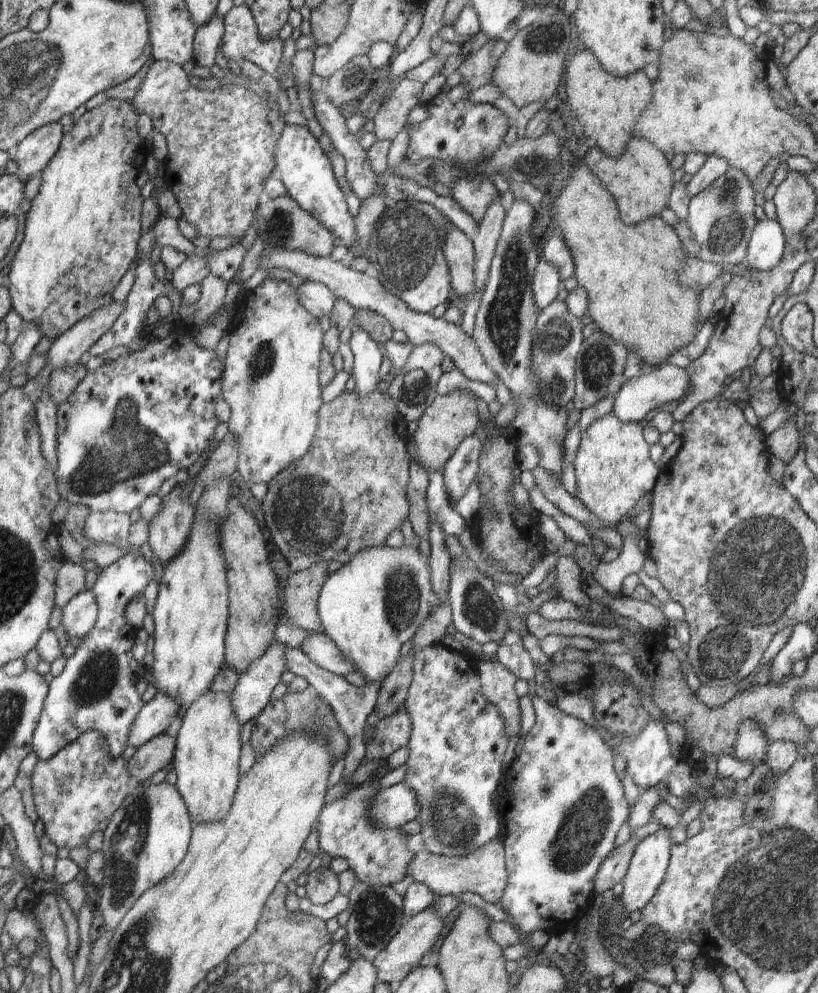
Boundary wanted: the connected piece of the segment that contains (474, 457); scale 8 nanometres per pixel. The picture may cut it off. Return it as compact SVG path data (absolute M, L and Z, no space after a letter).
M476 434L460 442L443 468L443 478L452 500L460 500L478 472L482 442Z

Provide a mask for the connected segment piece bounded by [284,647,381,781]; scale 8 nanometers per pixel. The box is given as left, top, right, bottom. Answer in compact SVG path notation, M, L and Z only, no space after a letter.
M288 647L284 652L284 662L286 668L293 672L295 676L306 678L310 686L315 689L315 692L323 699L324 704L327 704L332 709L336 722L340 728L347 734L349 739L346 758L344 758L344 771L342 772L342 780L346 781L358 768L362 758L365 757L366 745L363 742L363 732L366 724L366 718L375 709L378 693L381 687L381 682L369 682L366 686L357 687L350 684L342 676L336 676L320 666L316 666L299 647Z

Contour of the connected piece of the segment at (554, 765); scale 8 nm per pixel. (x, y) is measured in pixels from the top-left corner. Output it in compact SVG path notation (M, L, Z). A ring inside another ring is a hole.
M533 691L529 697L535 710L535 724L524 736L520 755L514 756L504 771L499 802L500 836L509 876L500 907L512 916L513 925L527 938L536 930L551 934L565 930L576 932L578 921L590 911L598 868L614 850L618 831L631 811L623 782L614 769L614 755L599 731L575 716L564 714Z

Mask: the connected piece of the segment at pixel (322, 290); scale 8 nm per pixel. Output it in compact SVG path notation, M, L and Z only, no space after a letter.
M306 281L296 288L298 302L314 318L320 320L323 316L330 316L332 314L336 298L334 298L332 291L327 286L314 281Z

